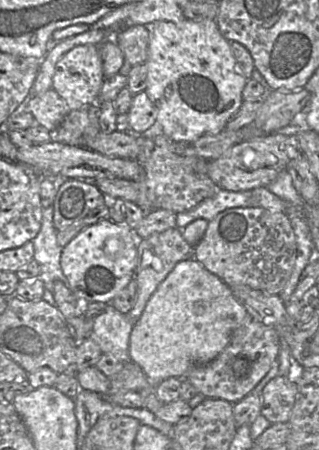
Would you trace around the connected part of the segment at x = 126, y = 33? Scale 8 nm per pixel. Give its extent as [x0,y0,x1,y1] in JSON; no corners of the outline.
[112,25,149,66]

